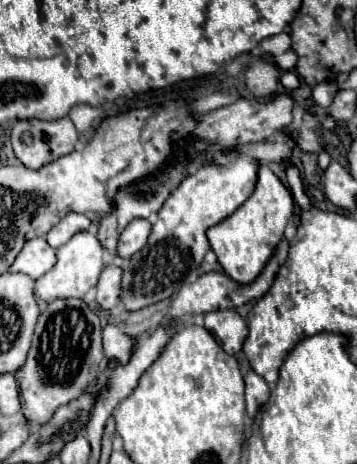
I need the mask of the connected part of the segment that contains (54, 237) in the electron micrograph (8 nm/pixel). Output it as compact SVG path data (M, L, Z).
M69 213L65 215L49 233L47 233L47 243L51 247L61 247L65 245L75 233L81 233L81 231L87 231L91 225L89 217L87 215L81 215L81 213Z

